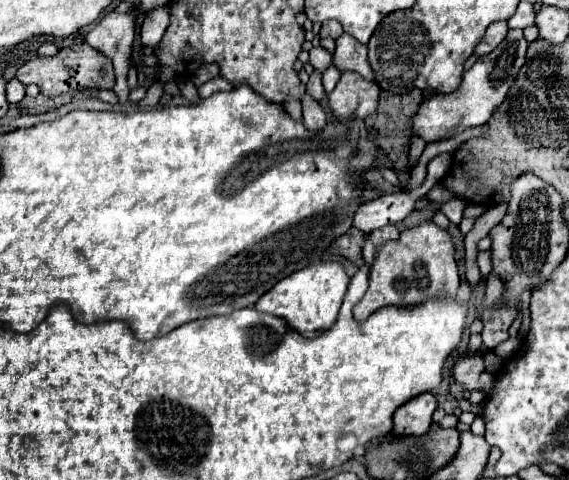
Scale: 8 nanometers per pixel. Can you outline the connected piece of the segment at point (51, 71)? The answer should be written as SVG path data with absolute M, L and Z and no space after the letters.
M87 44L61 48L59 54L55 56L35 56L17 70L17 78L23 84L31 84L31 82L37 84L41 88L41 94L51 98L65 92L73 92L73 90L83 90L83 88L113 88L115 86L115 72L113 72L111 60Z

